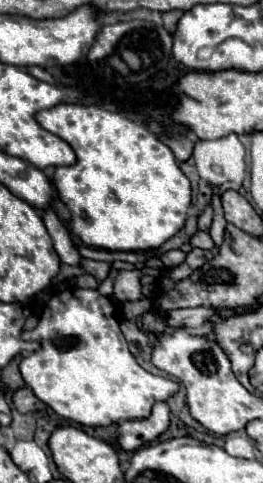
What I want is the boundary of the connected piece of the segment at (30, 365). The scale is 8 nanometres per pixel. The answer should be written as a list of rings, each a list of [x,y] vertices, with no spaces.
[[[74,288],[52,296],[38,326],[23,331],[21,338],[40,344],[40,350],[20,362],[26,386],[58,416],[82,426],[148,418],[156,402],[178,392],[178,382],[154,376],[134,360],[120,332],[116,304],[98,290]]]

